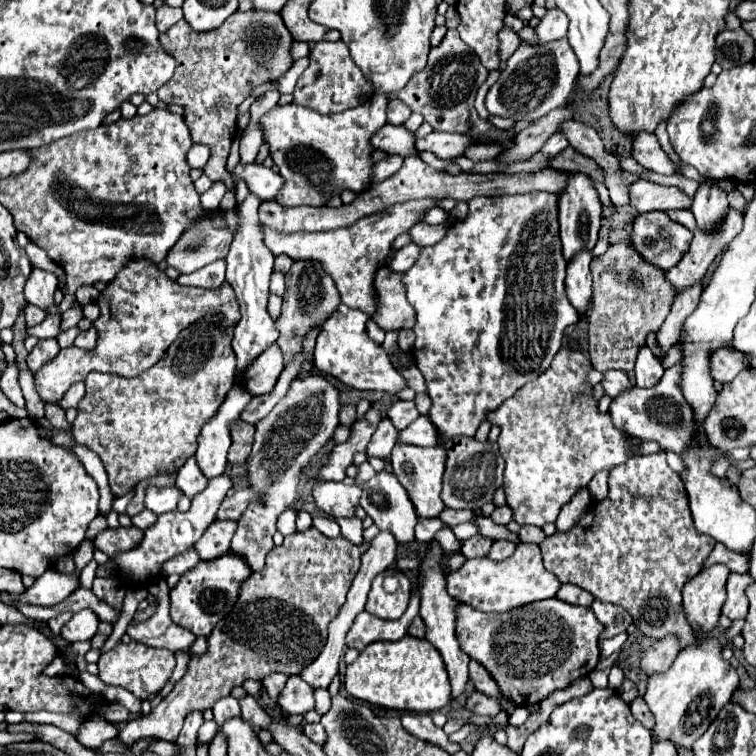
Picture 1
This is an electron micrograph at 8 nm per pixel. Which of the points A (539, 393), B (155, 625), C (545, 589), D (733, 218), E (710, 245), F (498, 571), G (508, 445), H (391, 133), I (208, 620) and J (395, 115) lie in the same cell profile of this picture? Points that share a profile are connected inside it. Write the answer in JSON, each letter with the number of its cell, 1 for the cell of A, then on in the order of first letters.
{"A":1,"B":2,"C":3,"D":4,"E":4,"F":3,"G":1,"H":5,"I":6,"J":7}

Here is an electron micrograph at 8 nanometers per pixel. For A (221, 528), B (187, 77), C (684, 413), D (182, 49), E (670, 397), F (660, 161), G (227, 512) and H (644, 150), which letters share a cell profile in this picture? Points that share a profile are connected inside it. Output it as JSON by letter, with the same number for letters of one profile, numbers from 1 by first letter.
{"A":1,"B":2,"C":3,"D":2,"E":3,"F":4,"G":5,"H":4}

